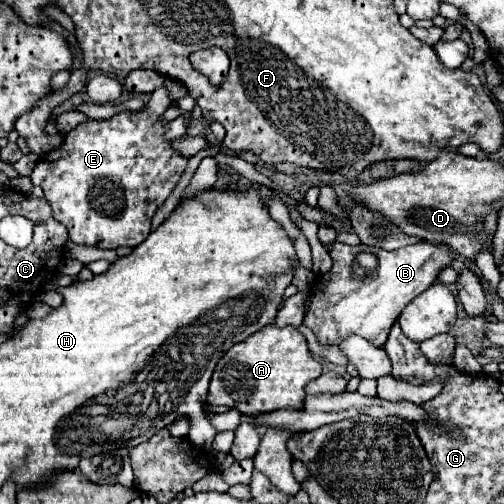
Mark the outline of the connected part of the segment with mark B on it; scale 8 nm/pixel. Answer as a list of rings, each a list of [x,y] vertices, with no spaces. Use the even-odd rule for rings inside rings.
[[[334,242],[330,248],[330,256],[332,256],[332,268],[326,274],[320,274],[314,282],[314,288],[310,290],[310,304],[304,316],[304,324],[316,334],[320,344],[338,344],[346,334],[358,334],[362,338],[366,338],[370,344],[374,346],[384,346],[388,332],[392,328],[392,324],[396,322],[396,318],[400,316],[402,308],[418,294],[422,294],[440,274],[440,270],[452,266],[454,260],[454,252],[446,246],[446,244],[432,244],[432,242],[420,242],[414,246],[404,246],[398,250],[382,250],[382,248],[364,248],[364,244],[360,246],[348,246],[342,242]],[[360,252],[372,252],[378,258],[378,266],[374,272],[364,274],[364,276],[356,276],[354,264],[356,264],[356,256]]]

